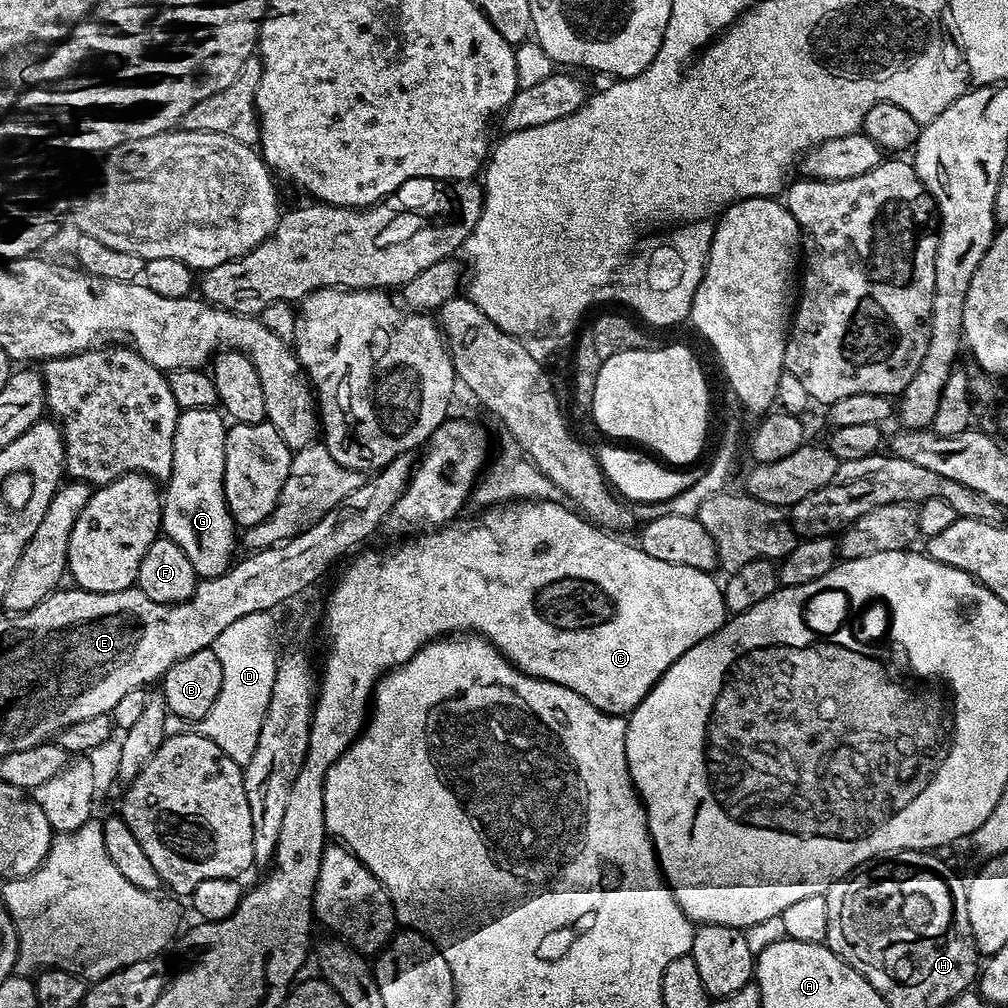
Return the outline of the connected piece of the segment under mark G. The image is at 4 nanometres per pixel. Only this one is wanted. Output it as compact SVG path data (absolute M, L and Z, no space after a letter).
M215 407L186 408L181 411L174 430L172 473L162 492L160 522L163 535L182 546L182 554L190 558L200 578L220 576L227 572L237 555L238 525L224 497L224 463L229 425L224 424L223 419L225 417Z

